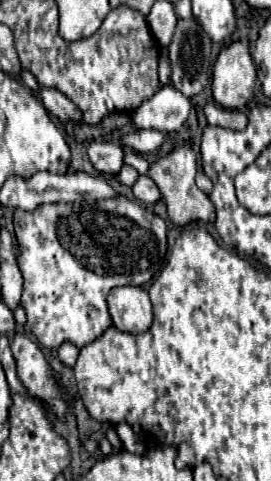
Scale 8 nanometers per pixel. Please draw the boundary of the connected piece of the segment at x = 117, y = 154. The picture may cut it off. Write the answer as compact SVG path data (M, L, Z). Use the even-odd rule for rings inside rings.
M91 142L89 158L103 174L117 174L123 166L123 148L113 142Z

